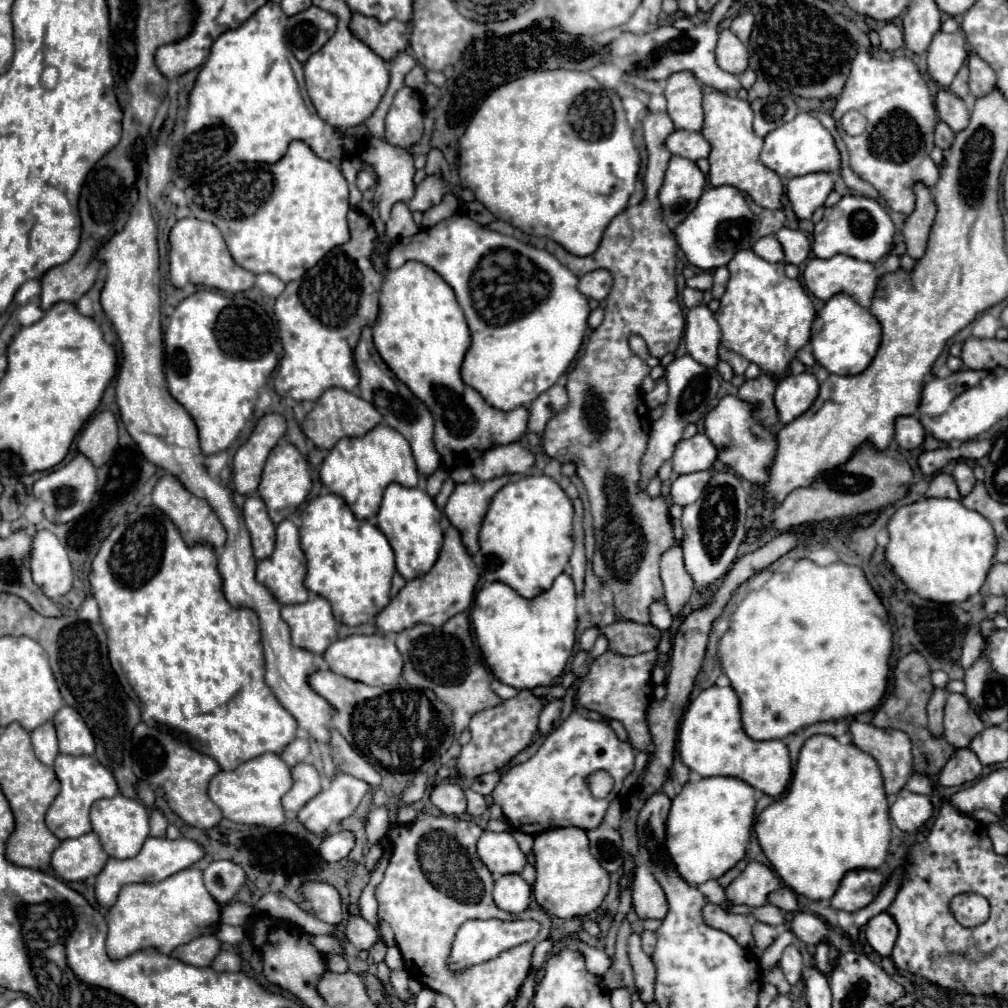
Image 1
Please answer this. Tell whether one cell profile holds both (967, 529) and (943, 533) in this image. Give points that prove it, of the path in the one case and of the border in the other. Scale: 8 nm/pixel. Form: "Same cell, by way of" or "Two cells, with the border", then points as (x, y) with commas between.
Same cell, by way of (955, 530)

